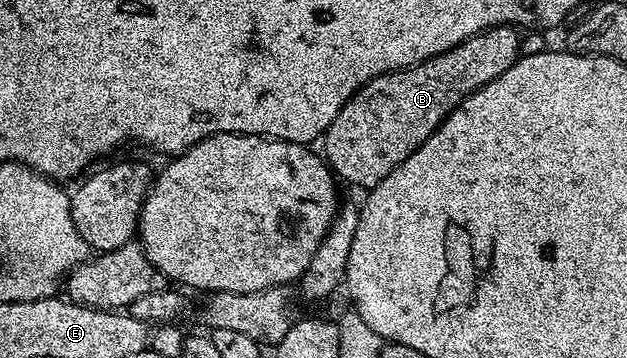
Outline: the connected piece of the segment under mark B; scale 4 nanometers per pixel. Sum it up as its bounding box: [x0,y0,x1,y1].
[321,24,521,190]

